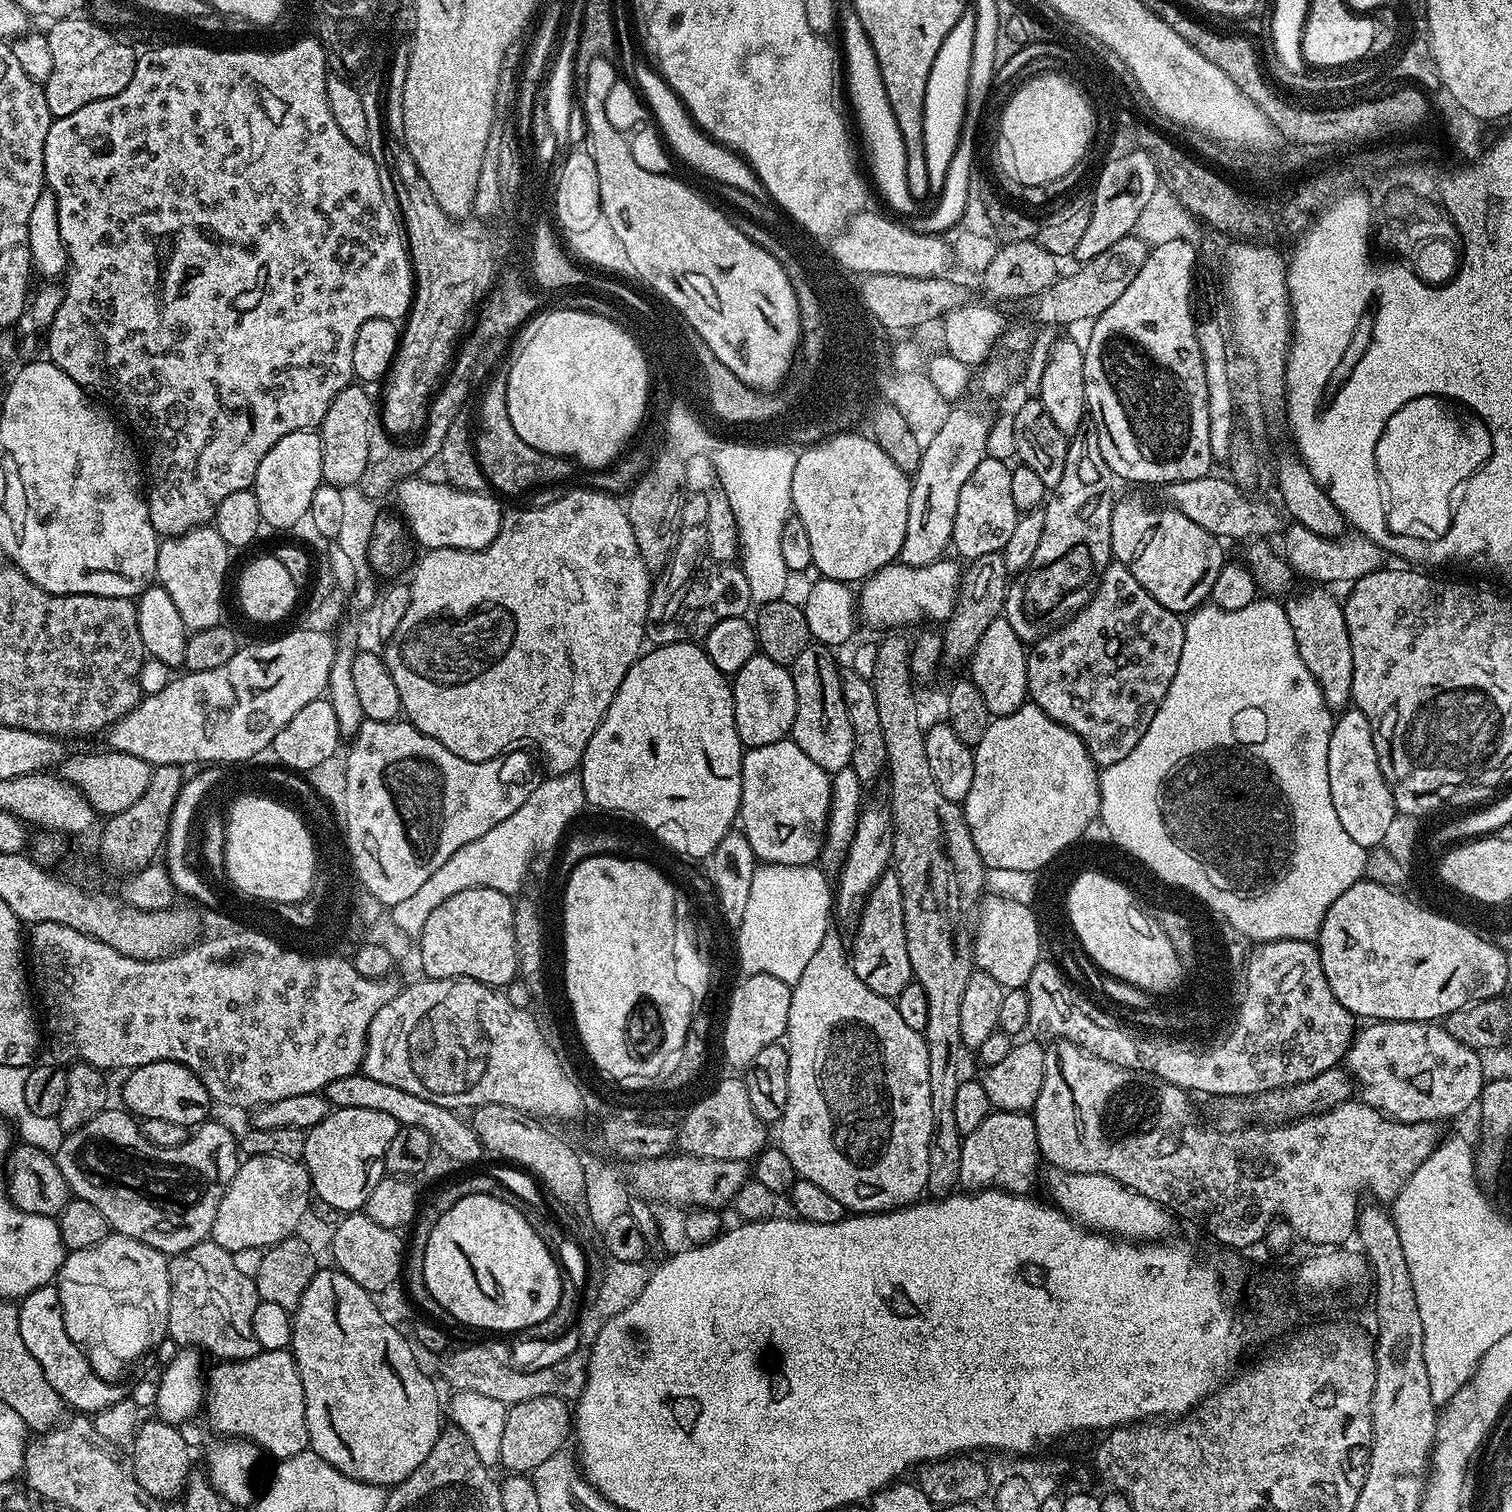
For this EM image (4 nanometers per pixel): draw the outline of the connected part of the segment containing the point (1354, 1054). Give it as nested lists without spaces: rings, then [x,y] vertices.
[[[1382,1021],[1368,1022],[1363,1025],[1365,1028],[1355,1033],[1352,1038],[1352,1045],[1349,1046],[1346,1055],[1346,1068],[1350,1073],[1355,1087],[1358,1089],[1358,1096],[1363,1103],[1369,1104],[1374,1110],[1383,1112],[1391,1120],[1397,1120],[1403,1124],[1417,1124],[1418,1122],[1445,1122],[1450,1116],[1460,1116],[1468,1107],[1475,1105],[1480,1098],[1480,1092],[1486,1083],[1482,1074],[1480,1053],[1475,1048],[1458,1042],[1453,1035],[1448,1034],[1444,1026],[1439,1023],[1416,1023],[1414,1021]]]

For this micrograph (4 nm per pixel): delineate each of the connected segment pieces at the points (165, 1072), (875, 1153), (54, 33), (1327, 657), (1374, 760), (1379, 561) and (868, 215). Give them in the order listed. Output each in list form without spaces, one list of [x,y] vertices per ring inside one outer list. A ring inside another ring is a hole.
[[[169,1060],[150,1062],[146,1066],[138,1066],[127,1073],[124,1080],[124,1104],[133,1117],[149,1120],[163,1118],[191,1129],[209,1119],[208,1111],[214,1108],[214,1102],[202,1086],[202,1082],[186,1066]]]
[[[830,928],[822,938],[818,950],[810,958],[809,965],[802,970],[802,976],[792,987],[786,1033],[788,1049],[788,1093],[786,1094],[786,1110],[778,1121],[780,1140],[778,1147],[784,1151],[790,1162],[793,1173],[806,1182],[814,1182],[814,1186],[822,1186],[826,1194],[838,1198],[842,1206],[852,1214],[862,1212],[893,1212],[896,1208],[906,1208],[917,1203],[925,1195],[930,1174],[930,1142],[932,1141],[932,1107],[930,1106],[930,1062],[926,1054],[926,1042],[921,1033],[910,1030],[902,1019],[895,1003],[887,996],[875,994],[858,978],[850,963],[846,940],[840,936],[836,928]]]
[[[73,14],[67,18],[56,18],[46,28],[50,42],[51,69],[50,78],[43,81],[46,106],[50,106],[53,117],[74,114],[90,102],[110,98],[122,90],[134,78],[134,66],[138,55],[137,49],[123,44],[115,31],[103,28],[91,18],[79,20]]]
[[[1312,586],[1309,592],[1300,592],[1292,601],[1287,601],[1290,626],[1298,642],[1298,654],[1306,662],[1306,670],[1314,674],[1322,690],[1322,698],[1333,710],[1349,707],[1352,698],[1352,675],[1354,674],[1354,654],[1350,650],[1350,634],[1344,621],[1341,601],[1331,596],[1331,591],[1320,586]]]
[[[1349,707],[1335,717],[1330,734],[1330,754],[1326,754],[1326,770],[1330,770],[1330,799],[1334,801],[1334,811],[1342,821],[1342,827],[1358,846],[1369,850],[1381,847],[1389,839],[1388,829],[1398,815],[1396,803],[1390,794],[1390,786],[1378,766],[1378,754],[1374,750],[1372,723],[1356,707]]]
[[[1292,522],[1283,529],[1284,549],[1282,555],[1288,562],[1289,569],[1297,577],[1305,576],[1320,586],[1332,586],[1328,584],[1340,584],[1343,580],[1354,582],[1366,574],[1378,571],[1385,567],[1385,553],[1368,536],[1361,536],[1359,532],[1352,530],[1343,536],[1323,536],[1314,534],[1306,526]]]
[[[871,210],[856,213],[847,227],[835,237],[837,262],[846,271],[860,272],[864,276],[898,274],[909,275],[910,278],[914,275],[943,277],[943,272],[948,268],[948,260],[950,264],[949,241],[947,244],[943,235],[918,233],[911,226],[903,228],[891,220],[891,215],[888,216],[879,216]]]

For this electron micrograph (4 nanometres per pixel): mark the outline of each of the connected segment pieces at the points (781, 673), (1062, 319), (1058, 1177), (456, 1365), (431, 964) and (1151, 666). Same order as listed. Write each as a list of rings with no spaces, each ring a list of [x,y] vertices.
[[[757,654],[742,666],[730,680],[734,698],[734,718],[741,745],[745,749],[770,746],[791,733],[796,713],[796,695],[792,673],[787,667],[766,655]]]
[[[1134,235],[1118,238],[1106,254],[1090,258],[1079,265],[1077,272],[1061,275],[1046,290],[1031,301],[1032,316],[1040,324],[1080,324],[1097,320],[1107,308],[1118,302],[1126,286],[1134,282],[1138,270],[1142,270],[1150,251],[1149,245]]]
[[[1052,1168],[1048,1176],[1048,1192],[1057,1208],[1071,1216],[1077,1224],[1093,1231],[1127,1238],[1133,1242],[1156,1242],[1172,1228],[1173,1213],[1158,1202],[1130,1190],[1122,1182],[1102,1174],[1078,1174]]]
[[[492,1338],[489,1344],[468,1344],[465,1348],[449,1351],[444,1364],[444,1376],[461,1392],[482,1394],[485,1398],[494,1398],[509,1406],[526,1402],[526,1398],[560,1396],[569,1402],[575,1401],[580,1391],[586,1386],[588,1377],[588,1357],[577,1350],[572,1356],[544,1369],[525,1371],[510,1363],[510,1348],[507,1343],[499,1344],[499,1339]]]
[[[471,888],[458,890],[454,898],[446,898],[442,906],[435,908],[426,926],[422,926],[418,937],[420,943],[420,968],[429,980],[446,978],[470,978],[483,984],[491,984],[500,990],[517,979],[520,971],[520,959],[516,953],[514,938],[514,900],[509,893],[490,890],[489,888]]]
[[[1113,562],[1108,565],[1104,575],[1095,585],[1088,605],[1081,612],[1077,612],[1071,620],[1065,620],[1060,627],[1055,628],[1053,632],[1046,633],[1042,639],[1031,645],[1028,652],[1028,695],[1031,703],[1036,704],[1046,714],[1050,714],[1050,718],[1054,718],[1054,722],[1074,730],[1074,734],[1078,734],[1078,738],[1082,738],[1093,762],[1100,768],[1114,766],[1114,762],[1122,762],[1122,758],[1126,758],[1126,754],[1130,754],[1130,750],[1134,750],[1134,746],[1138,746],[1138,738],[1142,738],[1142,734],[1146,734],[1146,726],[1150,726],[1150,722],[1154,722],[1154,714],[1158,710],[1158,706],[1162,706],[1162,698],[1166,698],[1166,690],[1170,690],[1170,682],[1174,682],[1174,674],[1178,670],[1178,658],[1182,658],[1183,641],[1184,620],[1177,613],[1166,610],[1166,606],[1159,604],[1141,586],[1138,578],[1134,578],[1134,574],[1130,574],[1127,564]]]

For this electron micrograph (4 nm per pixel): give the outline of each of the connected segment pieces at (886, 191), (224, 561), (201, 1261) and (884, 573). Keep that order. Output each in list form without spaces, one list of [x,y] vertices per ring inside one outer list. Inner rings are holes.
[[[855,11],[839,13],[838,32],[839,35],[844,35],[842,71],[846,81],[846,100],[854,117],[855,127],[856,124],[860,127],[858,140],[859,143],[860,140],[864,143],[872,180],[876,183],[881,198],[893,208],[891,209],[893,213],[901,212],[906,218],[911,217],[917,211],[915,208],[918,208],[918,201],[910,194],[910,186],[906,186],[906,146],[902,146],[902,133],[898,130],[898,121],[894,119],[894,110],[890,110],[890,98],[886,98],[886,86],[882,86],[882,74],[878,70],[878,58],[874,54],[874,46],[862,22],[856,17]]]
[[[212,526],[192,528],[181,536],[160,540],[156,580],[159,587],[170,594],[189,633],[210,630],[225,619],[224,579],[228,576],[228,556],[230,549],[226,542],[222,542],[222,534],[218,534]]]
[[[212,1239],[202,1241],[168,1261],[170,1314],[168,1336],[176,1346],[209,1352],[220,1362],[254,1358],[262,1349],[254,1338],[254,1310],[260,1303],[256,1282],[236,1265],[237,1257]]]
[[[941,558],[939,560],[935,560],[933,564],[927,564],[926,566],[918,566],[912,568],[909,564],[902,564],[899,562],[893,562],[891,564],[886,565],[882,570],[878,570],[873,574],[873,576],[868,577],[867,580],[863,581],[859,585],[858,588],[858,616],[861,621],[864,620],[869,624],[872,628],[888,628],[884,630],[900,630],[903,624],[916,624],[919,620],[940,620],[939,622],[946,622],[950,618],[950,614],[954,610],[954,606],[956,605],[956,599],[958,598],[958,594],[960,593],[960,577],[962,575],[961,565],[956,565],[955,559],[948,560],[949,558]]]

